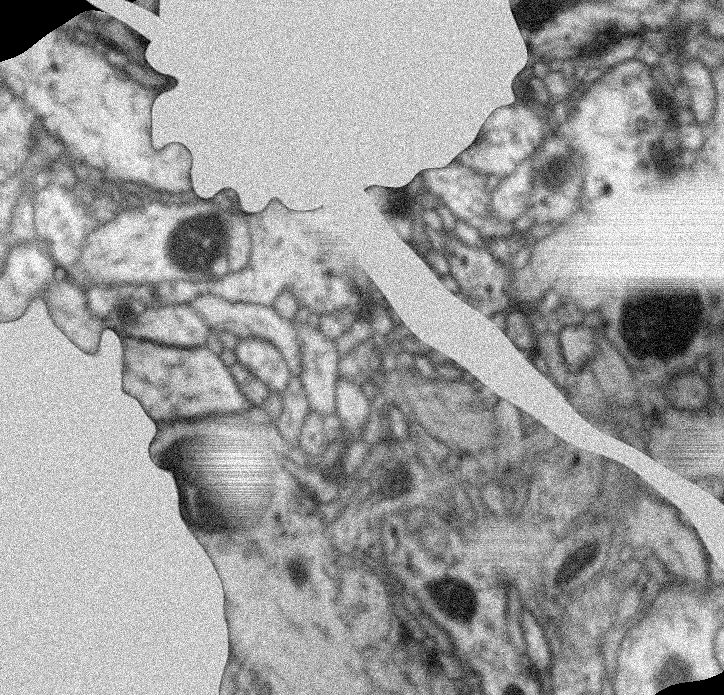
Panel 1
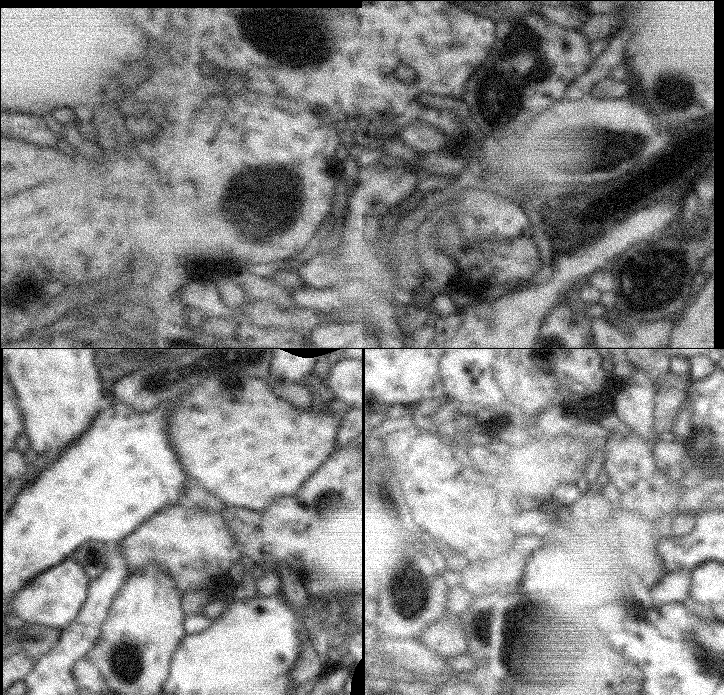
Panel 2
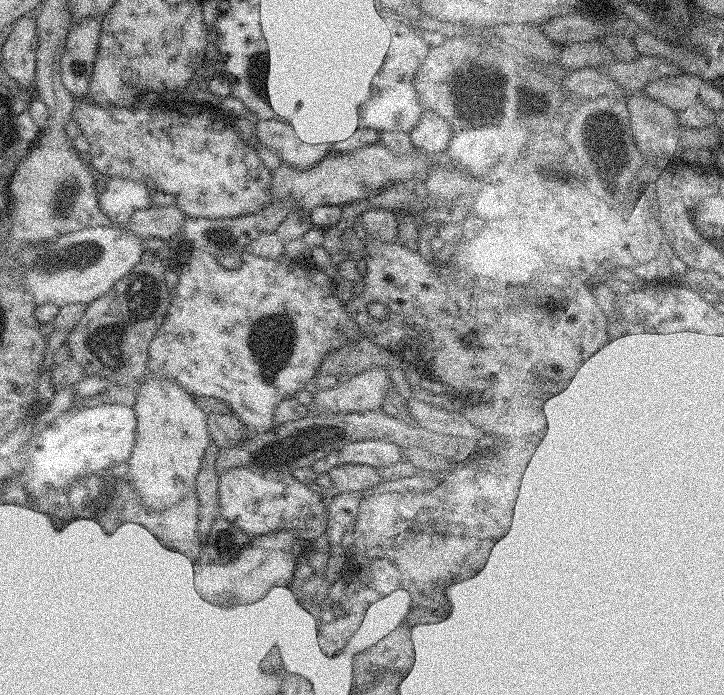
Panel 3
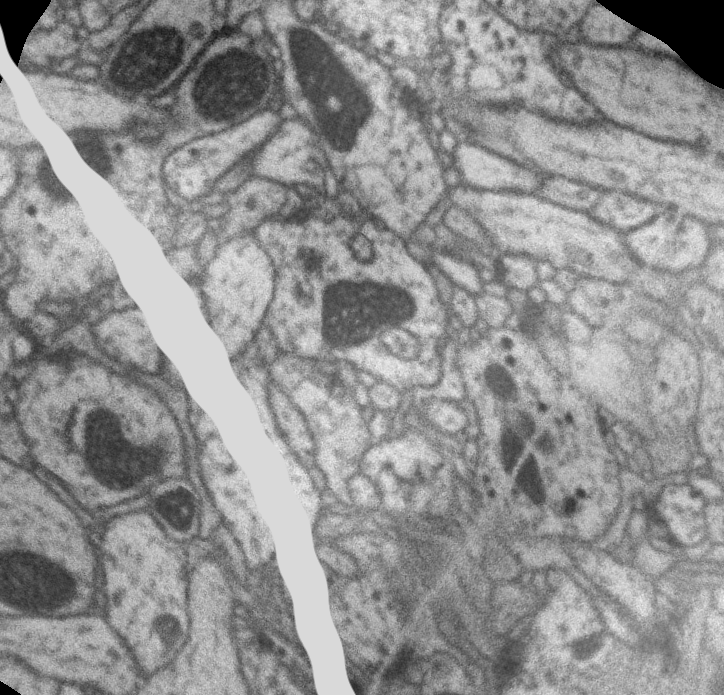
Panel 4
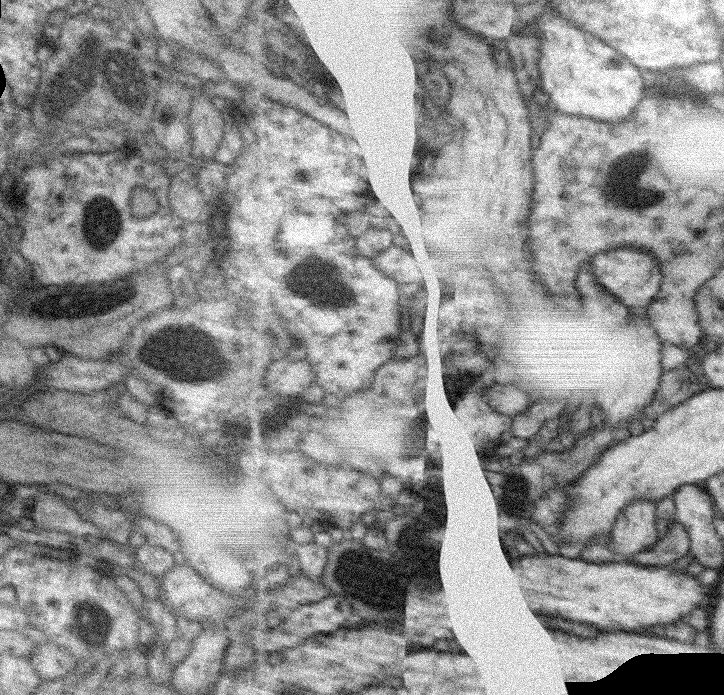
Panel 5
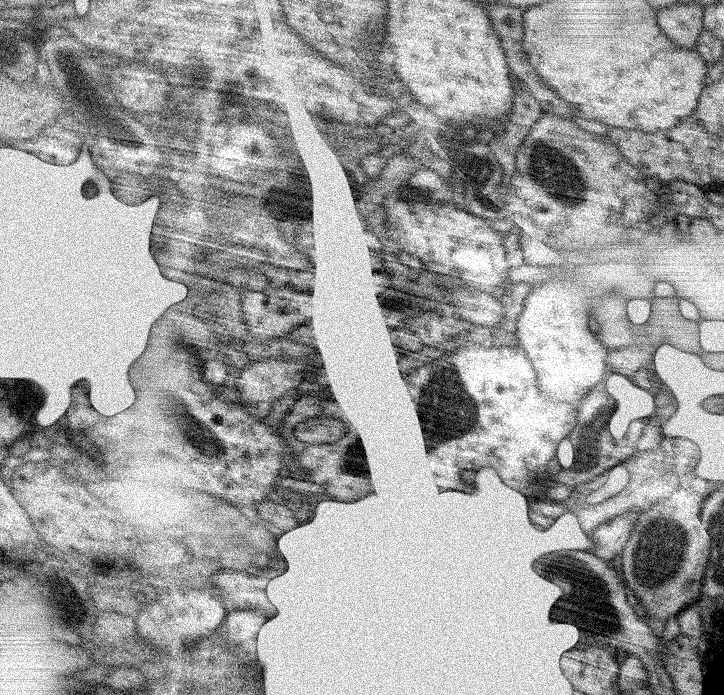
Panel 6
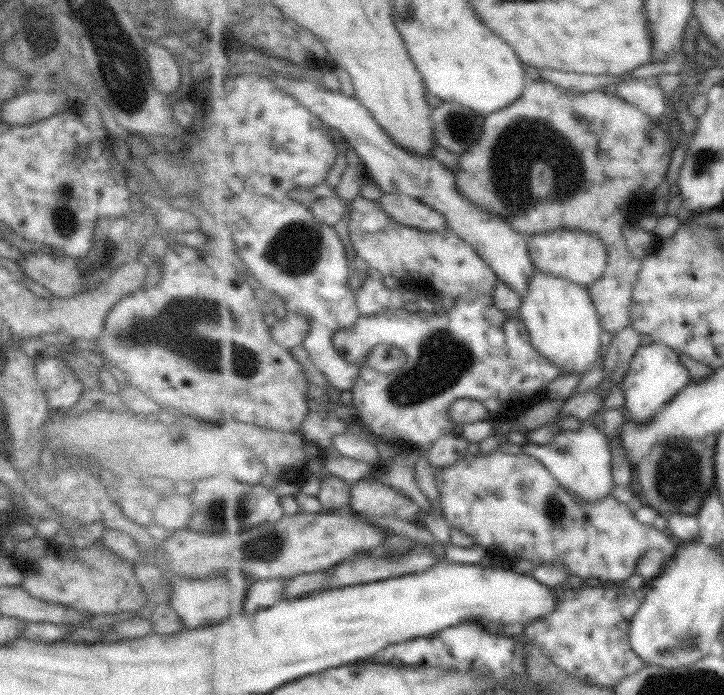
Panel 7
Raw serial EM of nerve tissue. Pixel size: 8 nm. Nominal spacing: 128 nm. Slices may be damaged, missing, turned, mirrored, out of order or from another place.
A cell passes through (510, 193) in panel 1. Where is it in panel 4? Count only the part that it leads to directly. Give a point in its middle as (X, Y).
(479, 167)

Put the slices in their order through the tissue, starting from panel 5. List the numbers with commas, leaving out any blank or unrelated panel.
5, 7, 4, 6, 3, 2, 1

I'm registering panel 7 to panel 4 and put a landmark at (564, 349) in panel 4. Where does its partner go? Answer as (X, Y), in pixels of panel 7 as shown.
(251, 444)

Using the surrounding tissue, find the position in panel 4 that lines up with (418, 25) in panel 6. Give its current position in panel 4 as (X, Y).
(154, 650)

